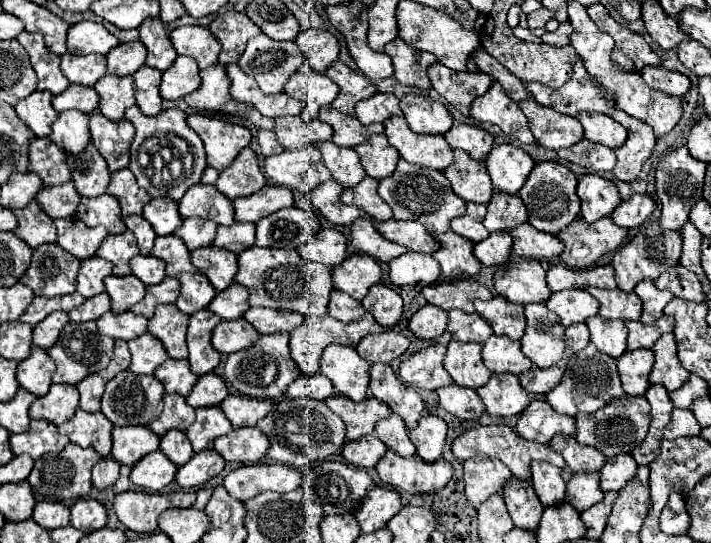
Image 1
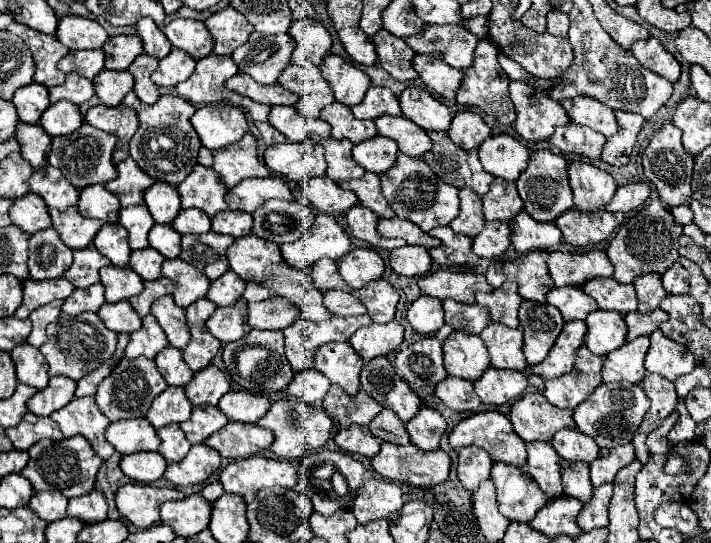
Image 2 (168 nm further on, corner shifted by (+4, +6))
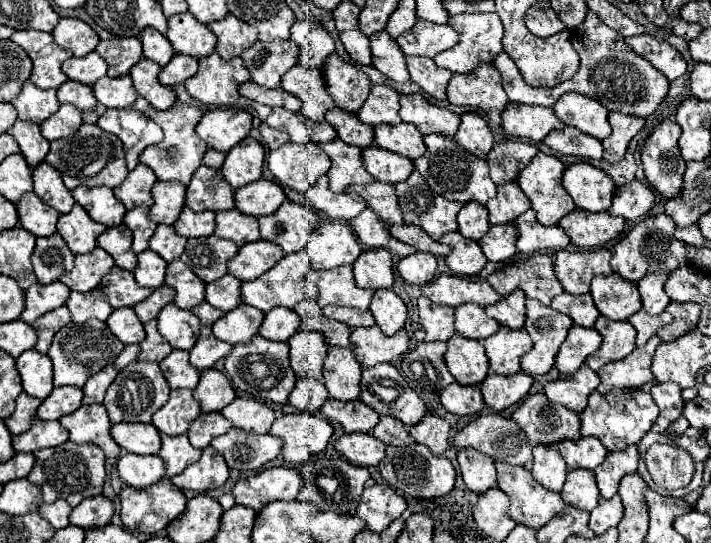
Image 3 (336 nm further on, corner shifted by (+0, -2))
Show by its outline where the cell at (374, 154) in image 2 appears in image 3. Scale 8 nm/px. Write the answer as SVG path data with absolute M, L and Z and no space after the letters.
M367 146L363 148L363 166L365 170L379 182L387 182L387 184L397 184L397 182L403 182L409 178L411 170L413 170L413 162L399 156L399 154L393 154L393 152L387 152L385 148L379 148L379 146Z

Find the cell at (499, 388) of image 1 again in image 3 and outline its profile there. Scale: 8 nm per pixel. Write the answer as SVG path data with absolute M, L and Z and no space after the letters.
M517 372L513 376L501 376L501 374L489 374L483 384L483 400L489 408L501 412L519 400L523 400L533 384L533 378L525 372Z

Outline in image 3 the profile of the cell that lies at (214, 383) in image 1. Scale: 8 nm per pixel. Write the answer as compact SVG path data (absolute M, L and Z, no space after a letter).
M211 368L201 372L201 380L193 390L203 412L221 412L227 404L235 400L235 390L223 372Z

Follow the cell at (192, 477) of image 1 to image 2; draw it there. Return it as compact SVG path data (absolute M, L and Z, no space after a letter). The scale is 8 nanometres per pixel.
M207 444L191 446L189 454L179 464L169 464L163 478L175 486L205 484L221 466L221 456Z

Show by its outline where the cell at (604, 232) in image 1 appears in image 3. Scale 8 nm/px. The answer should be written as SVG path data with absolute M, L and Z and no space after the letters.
M577 208L569 216L565 216L559 222L559 226L571 238L573 246L577 246L581 250L593 250L593 248L603 246L609 240L617 238L625 228L625 220L615 218L609 212L591 214L587 210Z

